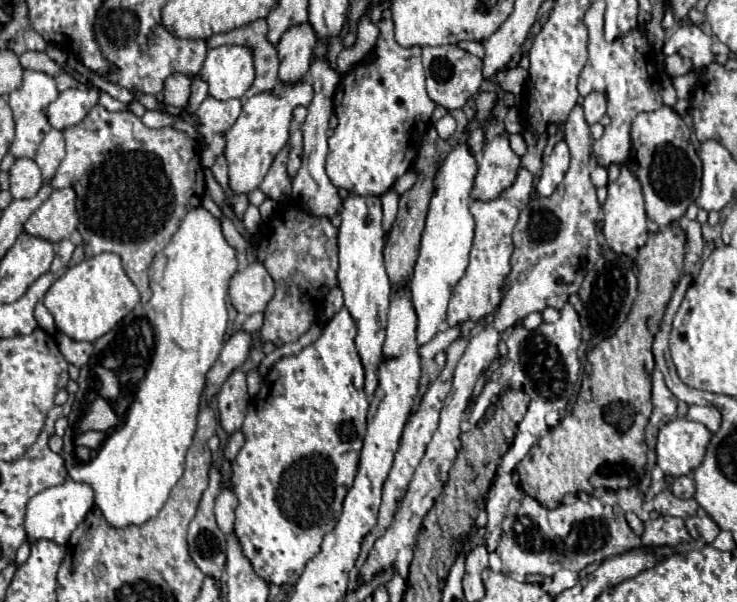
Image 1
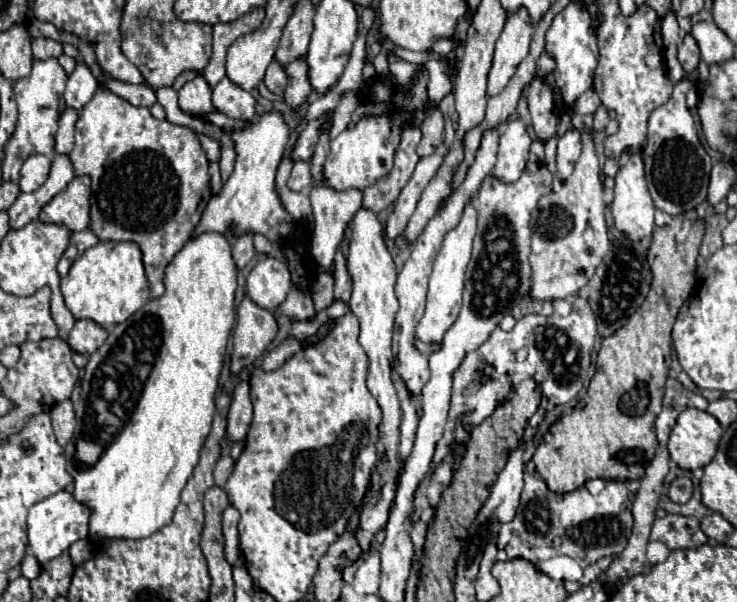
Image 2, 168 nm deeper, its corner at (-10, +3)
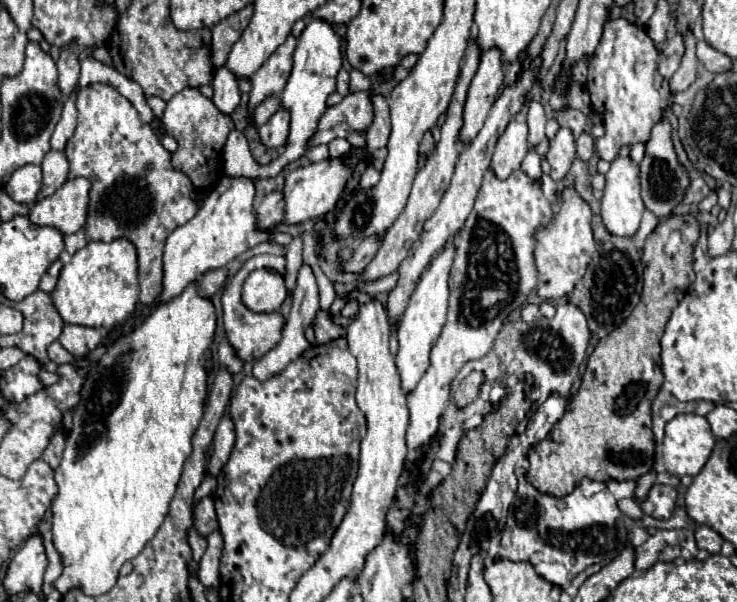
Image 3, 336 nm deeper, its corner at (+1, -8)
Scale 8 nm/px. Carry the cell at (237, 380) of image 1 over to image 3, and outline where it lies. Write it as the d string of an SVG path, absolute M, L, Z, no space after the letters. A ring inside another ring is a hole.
M226 414L218 428L216 428L216 434L214 434L214 454L210 458L210 464L208 464L208 472L212 476L218 476L222 466L228 462L228 456L234 448L234 442L236 442L236 434L234 434L234 422L232 418Z

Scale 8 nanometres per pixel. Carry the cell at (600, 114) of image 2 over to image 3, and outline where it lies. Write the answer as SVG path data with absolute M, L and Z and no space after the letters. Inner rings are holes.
M582 132L580 138L576 140L576 148L578 148L578 156L588 162L594 154L594 138L588 134L588 132Z

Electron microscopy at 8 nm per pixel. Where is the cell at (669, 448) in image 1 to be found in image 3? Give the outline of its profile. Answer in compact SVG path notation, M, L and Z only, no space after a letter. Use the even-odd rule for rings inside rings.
M698 414L674 416L666 424L666 436L664 436L661 456L656 458L654 470L657 473L667 472L678 478L696 476L702 470L702 466L706 464L712 448L714 448L714 436L710 432L710 424L706 422L706 418L702 418Z

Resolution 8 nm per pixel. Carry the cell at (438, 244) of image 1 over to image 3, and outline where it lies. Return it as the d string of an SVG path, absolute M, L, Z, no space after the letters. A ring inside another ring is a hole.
M448 244L428 266L428 270L422 274L420 284L416 286L416 292L410 298L410 304L400 320L398 326L398 342L400 342L400 350L396 354L396 366L402 378L402 388L404 392L412 392L418 384L418 380L424 376L426 368L428 368L428 356L432 346L436 344L444 324L446 324L446 308L448 308L448 276L450 276L450 268L452 268L452 260L454 260L456 248L454 244Z

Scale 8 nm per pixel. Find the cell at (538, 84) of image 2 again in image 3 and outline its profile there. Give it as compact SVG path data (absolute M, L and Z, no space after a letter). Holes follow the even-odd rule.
M530 100L526 124L528 124L528 142L530 142L530 146L536 146L538 142L542 142L544 126L546 126L546 114L538 100Z

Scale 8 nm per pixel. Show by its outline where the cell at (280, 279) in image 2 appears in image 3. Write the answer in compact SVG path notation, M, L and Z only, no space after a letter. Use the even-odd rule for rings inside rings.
M254 270L242 288L242 302L252 312L276 312L286 298L284 278L272 270Z

